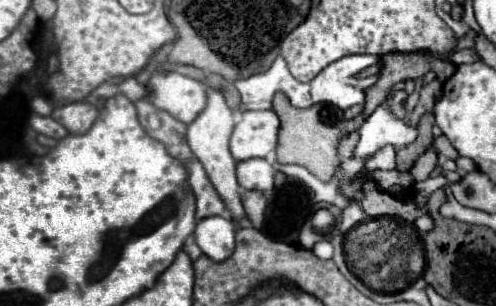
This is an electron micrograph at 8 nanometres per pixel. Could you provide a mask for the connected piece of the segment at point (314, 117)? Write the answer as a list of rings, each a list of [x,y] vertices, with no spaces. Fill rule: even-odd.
[[[275,94],[271,110],[279,116],[279,144],[277,144],[277,162],[279,164],[299,164],[305,166],[311,174],[329,182],[339,168],[337,144],[345,136],[343,128],[343,110],[333,104],[315,104],[311,108],[295,108],[285,98],[285,94]]]

